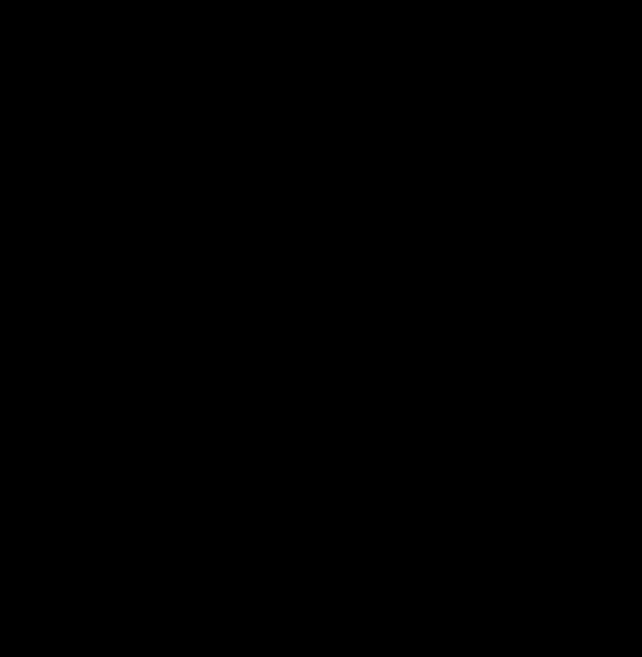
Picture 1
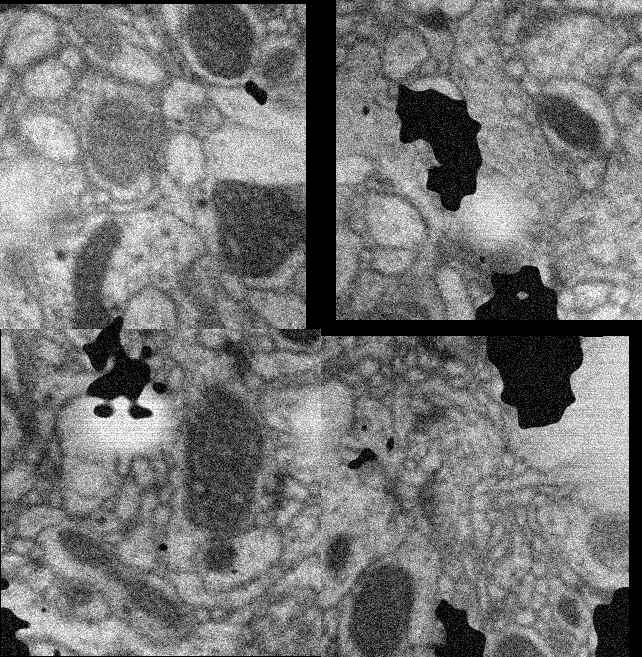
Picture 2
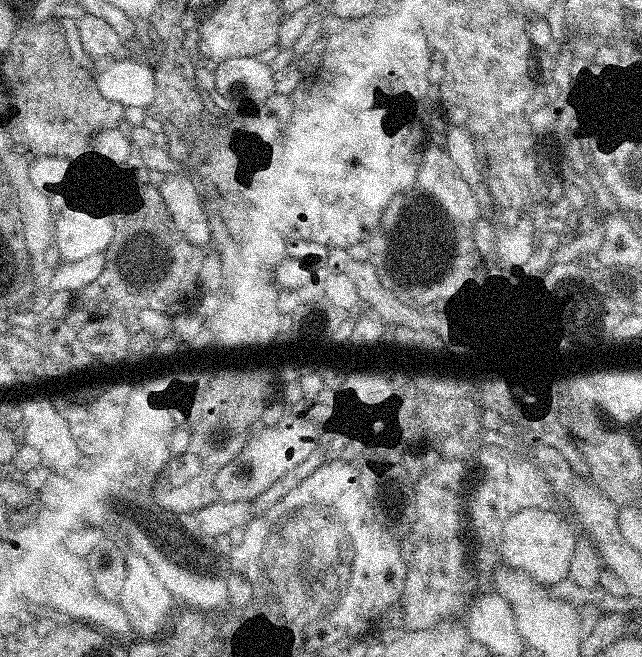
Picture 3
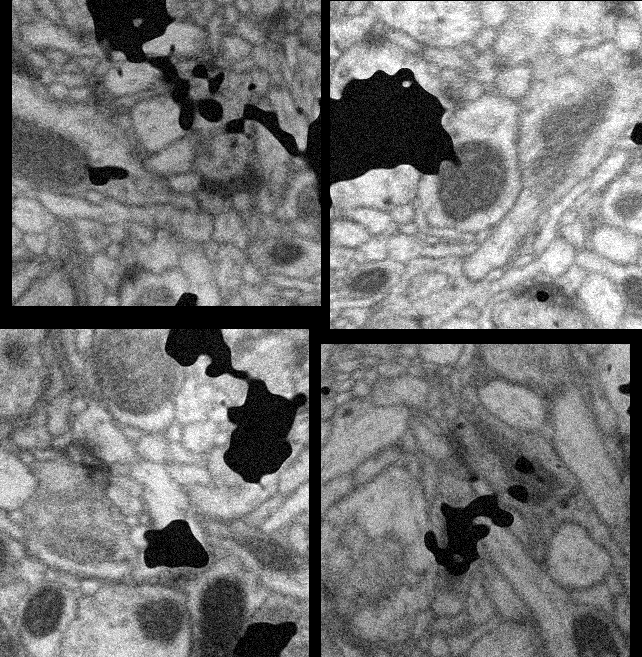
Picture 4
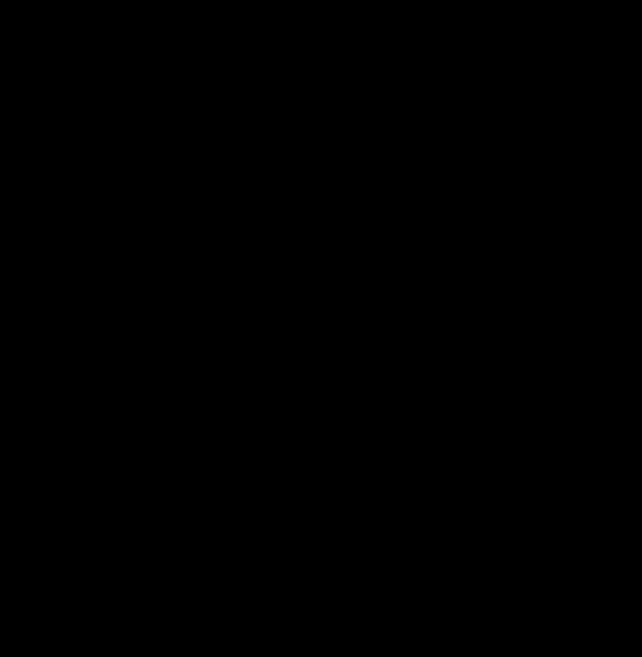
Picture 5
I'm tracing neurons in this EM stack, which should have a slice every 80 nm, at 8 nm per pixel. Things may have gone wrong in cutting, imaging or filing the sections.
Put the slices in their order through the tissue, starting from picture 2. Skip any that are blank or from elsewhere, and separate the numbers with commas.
2, 3, 4

